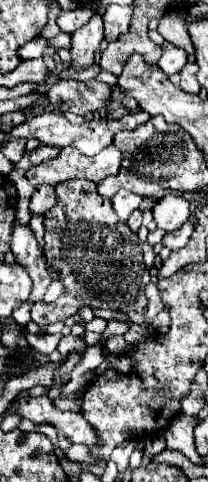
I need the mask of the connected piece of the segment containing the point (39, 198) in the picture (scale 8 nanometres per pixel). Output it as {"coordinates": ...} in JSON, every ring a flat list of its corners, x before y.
{"coordinates":[[37,187,31,197,31,213,45,213,55,205,55,189,53,187]]}

